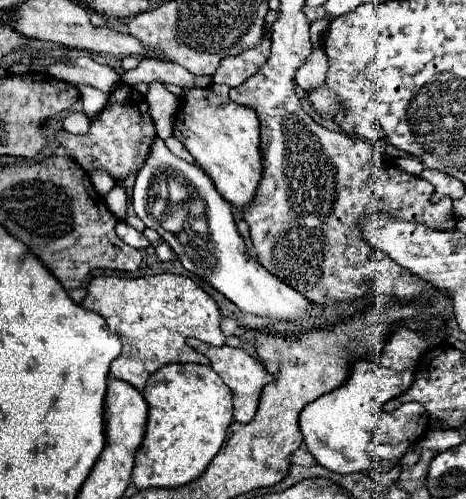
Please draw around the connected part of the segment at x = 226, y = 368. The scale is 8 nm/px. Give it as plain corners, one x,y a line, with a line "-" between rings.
188,338
186,340
196,352
204,354
210,360
212,370
224,380
224,384
232,390
232,400
234,400
234,420
236,422
250,422
254,418
254,412
258,408
258,398
260,398
260,390
264,388
264,384
268,384
272,380
272,376
268,376
268,372
262,368
262,364
252,358
250,354
246,354
242,348
230,348
230,346
208,346
196,338

